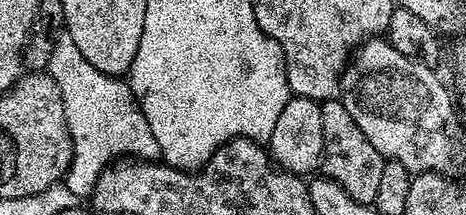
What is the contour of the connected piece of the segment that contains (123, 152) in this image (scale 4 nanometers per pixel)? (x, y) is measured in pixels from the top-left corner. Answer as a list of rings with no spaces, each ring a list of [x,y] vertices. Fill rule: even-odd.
[[[63,30],[54,39],[54,48],[50,52],[49,62],[46,66],[48,75],[54,78],[61,90],[62,101],[65,107],[66,125],[69,126],[70,140],[73,142],[73,154],[77,154],[77,140],[89,140],[93,150],[101,156],[100,170],[98,174],[102,174],[104,169],[117,159],[137,159],[141,162],[153,162],[160,157],[160,147],[153,135],[153,130],[149,127],[149,122],[145,119],[145,114],[140,110],[139,103],[136,102],[135,95],[132,93],[130,83],[127,83],[120,77],[105,75],[104,72],[97,70],[95,66],[83,60],[81,50],[77,49],[77,44],[73,38],[69,36],[67,31]],[[149,136],[151,146],[143,146],[143,138]]]

